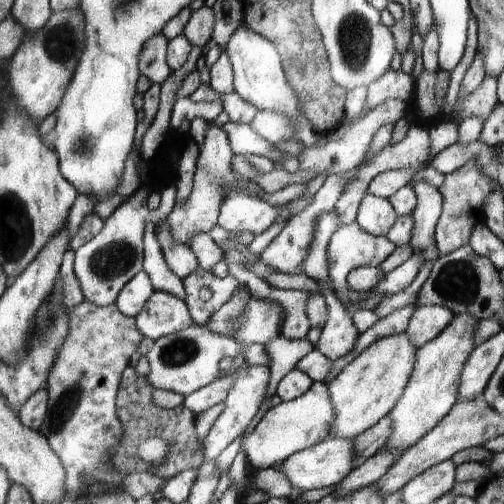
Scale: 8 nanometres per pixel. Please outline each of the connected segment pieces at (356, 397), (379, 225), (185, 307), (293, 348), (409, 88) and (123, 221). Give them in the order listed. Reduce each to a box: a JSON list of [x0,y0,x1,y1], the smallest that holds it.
[[328,331,417,439],[355,192,398,237],[137,291,202,341],[256,334,316,421],[364,71,414,114],[75,180,178,307]]

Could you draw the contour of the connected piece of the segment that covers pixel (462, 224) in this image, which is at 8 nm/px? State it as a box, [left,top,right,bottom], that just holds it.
[435,161,499,256]

